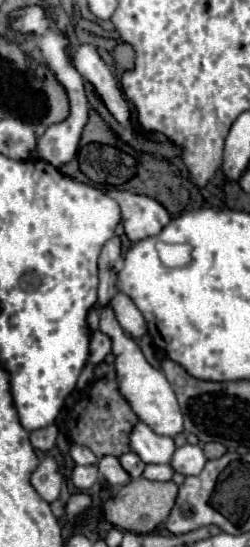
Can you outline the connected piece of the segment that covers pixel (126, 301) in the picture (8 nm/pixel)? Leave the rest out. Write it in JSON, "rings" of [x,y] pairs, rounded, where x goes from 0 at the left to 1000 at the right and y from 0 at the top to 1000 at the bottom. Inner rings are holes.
{"rings":[[[468,534],[452,541],[452,548],[436,552],[436,563],[460,570],[460,581],[468,589],[484,592],[492,607],[516,611],[524,618],[556,622],[588,600],[580,600],[580,585],[564,578],[564,570],[548,567],[548,559],[532,556],[532,548],[516,541],[500,541],[492,534]]]}

